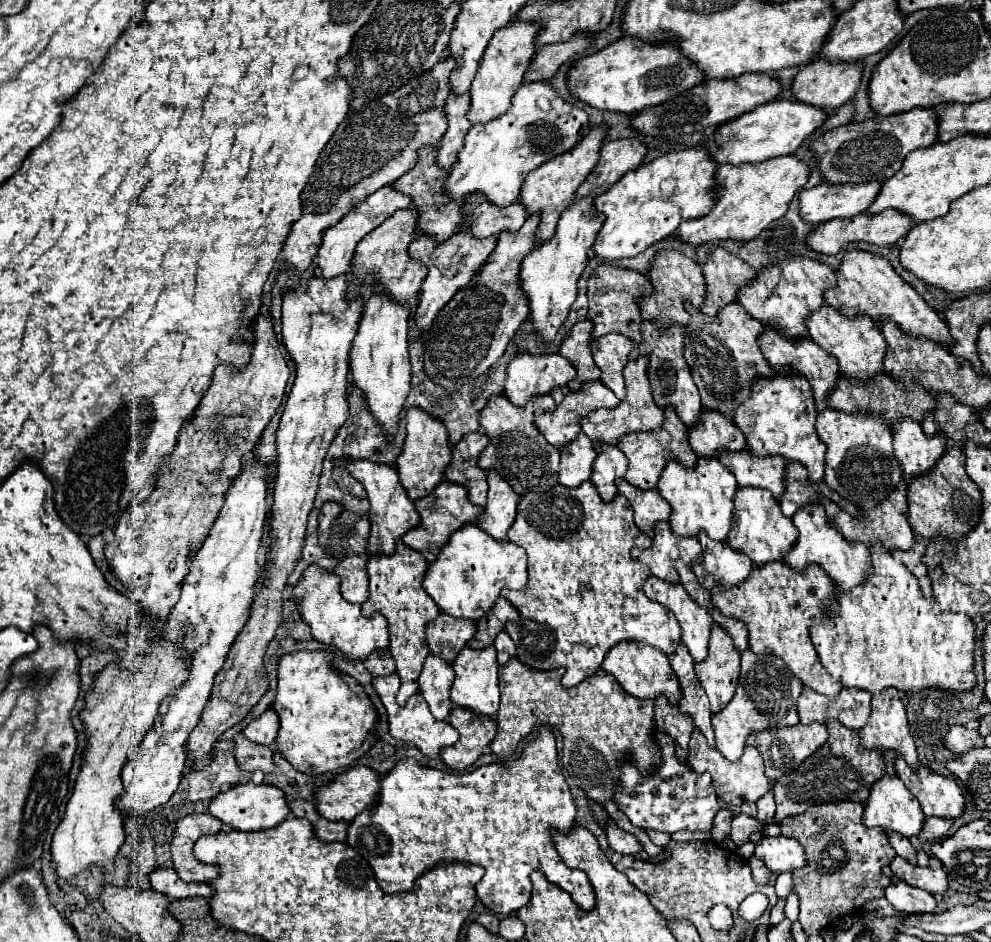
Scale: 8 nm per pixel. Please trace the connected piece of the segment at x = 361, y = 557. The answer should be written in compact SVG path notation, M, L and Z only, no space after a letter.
M347 553L337 565L335 573L341 577L341 595L353 603L361 603L369 597L367 591L367 553Z

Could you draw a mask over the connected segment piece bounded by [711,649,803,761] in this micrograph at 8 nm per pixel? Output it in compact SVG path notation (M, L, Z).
M741 651L741 675L733 699L719 711L711 715L715 729L715 747L729 759L735 761L743 753L745 739L751 731L763 731L771 727L791 727L799 721L797 717L797 697L803 683L795 677L789 667L773 653L755 655L753 651Z

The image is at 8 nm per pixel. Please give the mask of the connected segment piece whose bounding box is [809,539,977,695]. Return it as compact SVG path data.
M871 539L869 541L869 553L871 553L871 573L867 577L867 581L863 581L861 585L857 585L855 589L851 589L849 593L843 593L835 583L835 601L837 601L837 611L831 613L831 615L821 615L819 619L811 619L811 627L809 627L809 633L811 633L811 642L815 645L817 653L819 653L819 659L823 663L823 667L827 667L827 671L833 675L839 675L841 677L841 683L843 687L859 687L859 689L865 689L869 693L875 693L875 691L883 691L883 687L897 687L899 691L905 691L907 695L919 691L919 689L925 689L925 687L941 687L941 689L953 689L953 691L967 691L975 685L975 625L973 621L969 619L969 615L965 613L945 613L939 609L937 601L931 597L927 599L919 587L919 581L917 577L887 549L883 547L881 541L877 539Z

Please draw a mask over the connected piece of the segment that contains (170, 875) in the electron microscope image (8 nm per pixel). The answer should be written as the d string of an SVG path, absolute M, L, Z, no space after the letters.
M157 867L149 875L151 887L159 893L165 893L169 899L185 899L185 897L211 897L213 889L207 883L185 883L177 877L171 867Z

